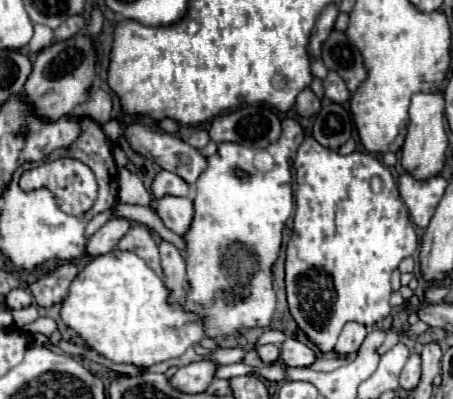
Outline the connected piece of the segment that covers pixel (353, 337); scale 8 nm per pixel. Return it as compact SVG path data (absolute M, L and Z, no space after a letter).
M348 322L336 342L336 352L338 354L350 354L354 350L358 350L358 346L362 344L362 340L368 334L368 326L362 326L360 322Z

